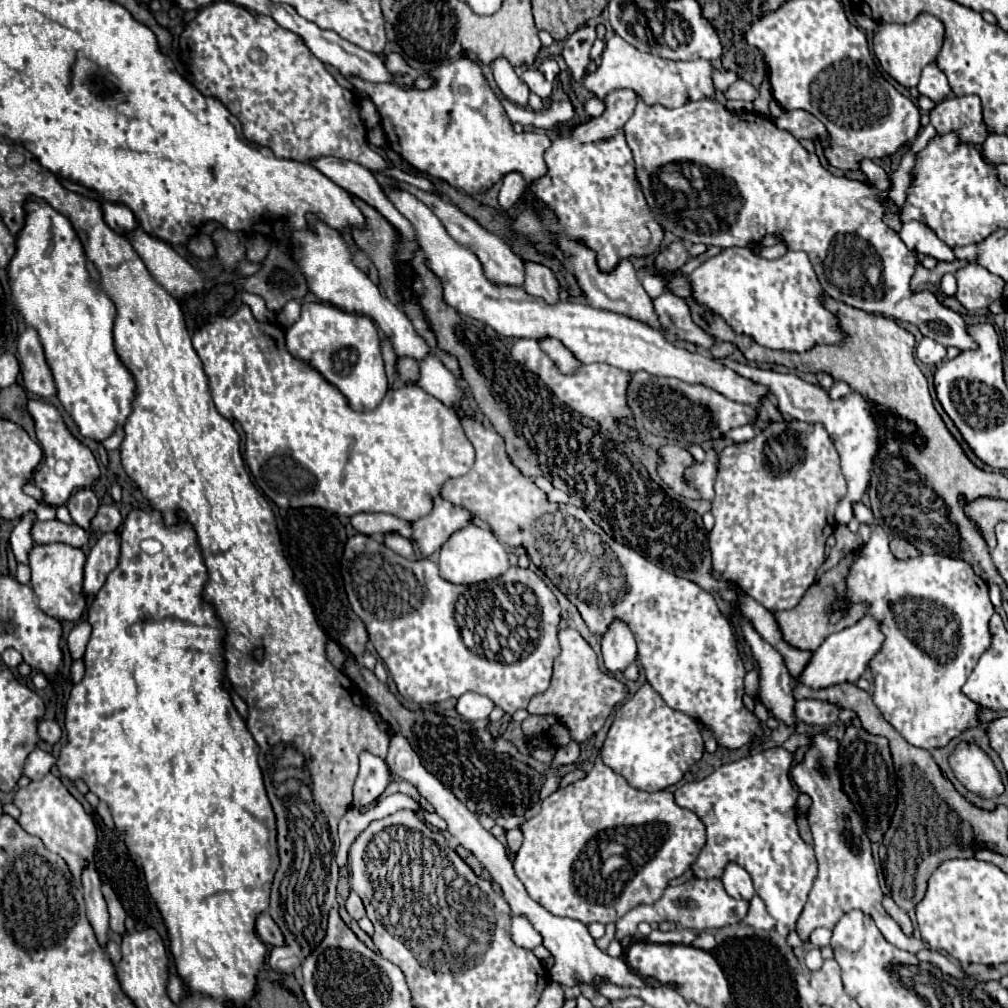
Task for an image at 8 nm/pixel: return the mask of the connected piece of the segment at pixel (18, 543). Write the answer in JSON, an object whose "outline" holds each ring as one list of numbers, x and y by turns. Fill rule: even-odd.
{"outline":[[35,513,23,515,19,525,11,533,11,549,15,553,15,559,25,565,29,563,29,551,33,549,33,539,29,535,29,527,33,525,33,519,35,519]]}

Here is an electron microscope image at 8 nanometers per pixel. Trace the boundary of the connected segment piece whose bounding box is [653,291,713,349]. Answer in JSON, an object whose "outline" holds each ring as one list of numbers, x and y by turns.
{"outline":[[665,291,653,301,653,307,661,323,661,333,667,341,681,339,703,349,709,349,713,345,713,339,691,321,689,307,681,297,669,295,669,291]]}

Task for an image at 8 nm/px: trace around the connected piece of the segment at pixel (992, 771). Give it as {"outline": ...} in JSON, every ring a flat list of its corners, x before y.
{"outline":[[961,741,947,761,961,785,981,799,995,799,1005,791,1001,773,993,765,991,757,975,743]]}

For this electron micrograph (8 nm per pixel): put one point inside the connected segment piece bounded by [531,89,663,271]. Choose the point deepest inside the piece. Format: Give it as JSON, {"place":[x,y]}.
{"place":[591,187]}

